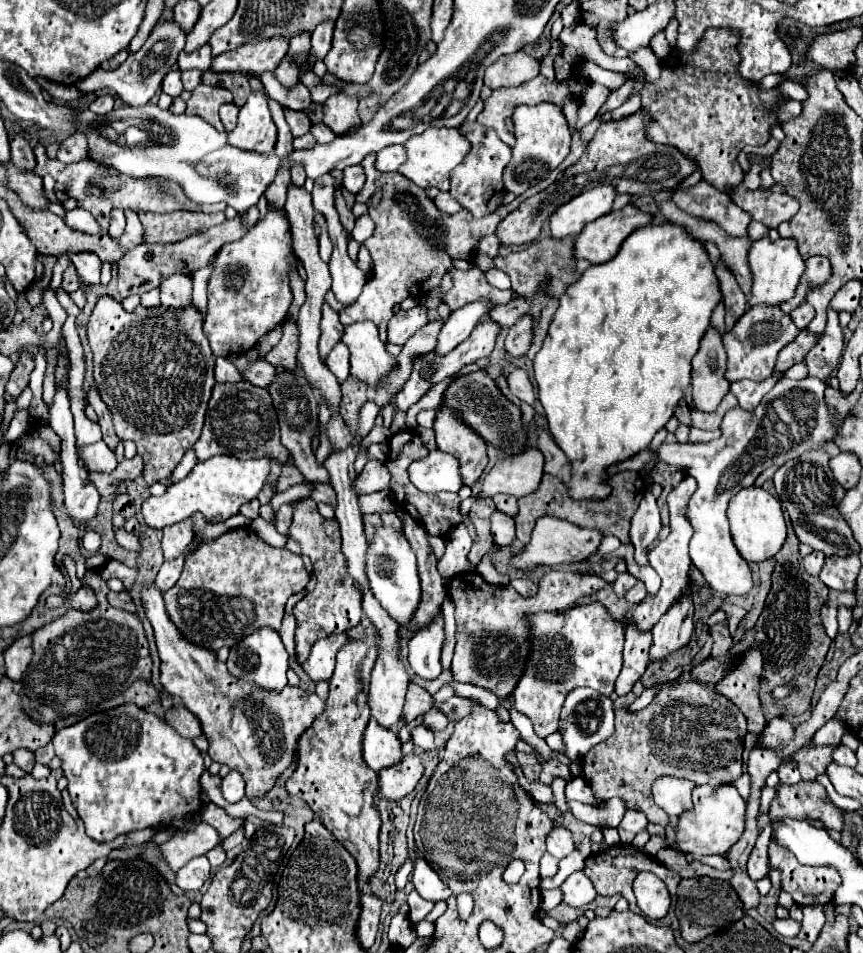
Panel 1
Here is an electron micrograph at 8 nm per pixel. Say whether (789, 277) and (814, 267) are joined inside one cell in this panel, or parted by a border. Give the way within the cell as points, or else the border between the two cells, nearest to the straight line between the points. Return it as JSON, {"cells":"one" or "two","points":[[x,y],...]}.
{"cells":"two","points":[[779,305],[783,302],[786,302],[787,300],[793,299],[797,286],[799,285],[801,276],[805,271],[805,259]]}

